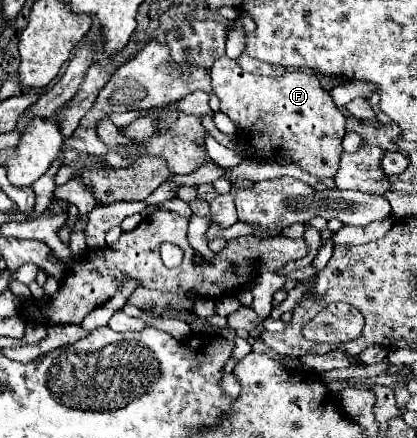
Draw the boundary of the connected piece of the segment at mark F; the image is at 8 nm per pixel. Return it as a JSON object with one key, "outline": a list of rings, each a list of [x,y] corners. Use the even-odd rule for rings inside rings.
{"outline":[[[226,55],[216,59],[216,63],[212,65],[210,71],[212,71],[214,93],[220,99],[220,111],[226,113],[232,121],[236,121],[244,129],[244,133],[254,123],[258,123],[262,127],[262,131],[258,135],[248,139],[248,143],[256,151],[254,155],[250,155],[252,159],[256,159],[256,161],[272,161],[274,159],[274,151],[278,153],[282,149],[288,149],[290,155],[292,155],[292,161],[298,163],[308,173],[312,173],[316,177],[332,177],[336,173],[338,163],[340,163],[340,155],[342,155],[342,139],[344,139],[344,133],[346,133],[344,131],[346,117],[334,105],[334,101],[328,95],[328,91],[320,87],[320,81],[314,75],[302,73],[302,71],[294,71],[294,73],[286,73],[282,77],[262,77],[262,75],[254,75],[254,73],[244,71],[238,65],[238,61],[234,61],[234,59],[226,57]]]}

